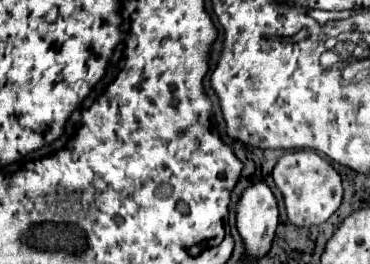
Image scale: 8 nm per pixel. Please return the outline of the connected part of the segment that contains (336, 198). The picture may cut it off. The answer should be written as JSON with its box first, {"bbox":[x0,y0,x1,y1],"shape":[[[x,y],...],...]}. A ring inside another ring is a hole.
{"bbox":[274,150,342,226],"shape":[[[298,150],[288,152],[280,156],[280,160],[274,166],[274,182],[278,190],[284,196],[284,206],[288,218],[296,226],[316,226],[326,222],[342,204],[342,178],[340,174],[330,166],[328,160],[322,156],[310,152],[310,150]]]}

